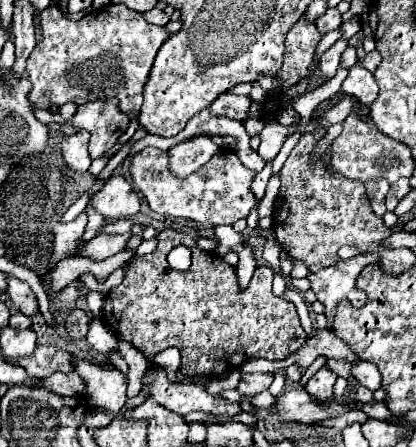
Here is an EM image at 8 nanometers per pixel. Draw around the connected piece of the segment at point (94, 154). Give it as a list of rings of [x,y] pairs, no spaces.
[[[97,100],[81,104],[71,118],[71,124],[75,128],[85,128],[91,134],[89,154],[91,158],[99,158],[113,148],[117,138],[127,130],[129,120],[117,104]]]

